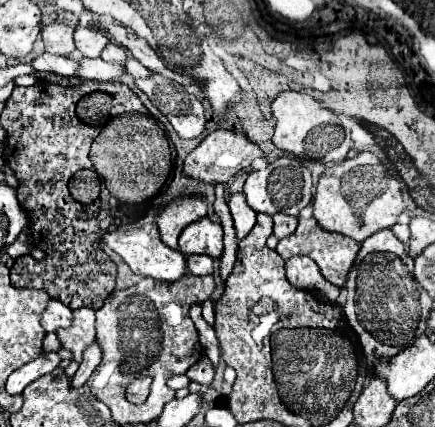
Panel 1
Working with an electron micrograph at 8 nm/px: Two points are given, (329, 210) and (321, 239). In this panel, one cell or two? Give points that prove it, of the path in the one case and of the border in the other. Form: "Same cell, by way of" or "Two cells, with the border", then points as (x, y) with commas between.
Two cells, with the border (314, 217), (324, 230), (345, 234), (346, 236), (348, 236), (348, 238), (352, 238), (352, 240), (361, 243)

